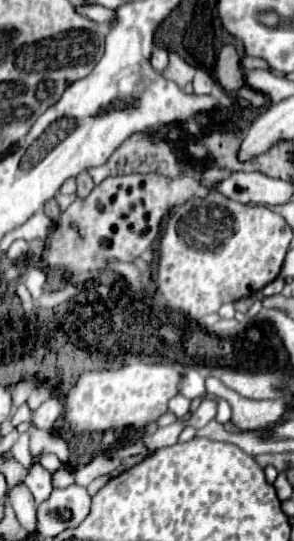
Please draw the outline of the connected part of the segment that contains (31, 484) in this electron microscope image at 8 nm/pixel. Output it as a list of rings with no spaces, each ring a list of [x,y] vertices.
[[[34,462],[30,468],[28,468],[28,474],[26,474],[26,486],[30,488],[36,504],[44,502],[50,492],[52,492],[52,482],[50,482],[50,472],[40,464],[40,462]]]

